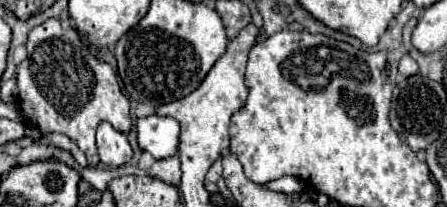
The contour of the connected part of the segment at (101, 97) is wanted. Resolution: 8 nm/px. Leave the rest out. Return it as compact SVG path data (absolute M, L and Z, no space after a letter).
M50 18L32 28L28 36L28 58L18 66L18 106L32 126L46 134L66 134L84 154L88 166L98 166L100 158L94 144L94 134L100 122L110 122L116 130L128 132L130 102L118 86L116 72L110 64L96 60L82 42L76 28L64 30L60 20Z

